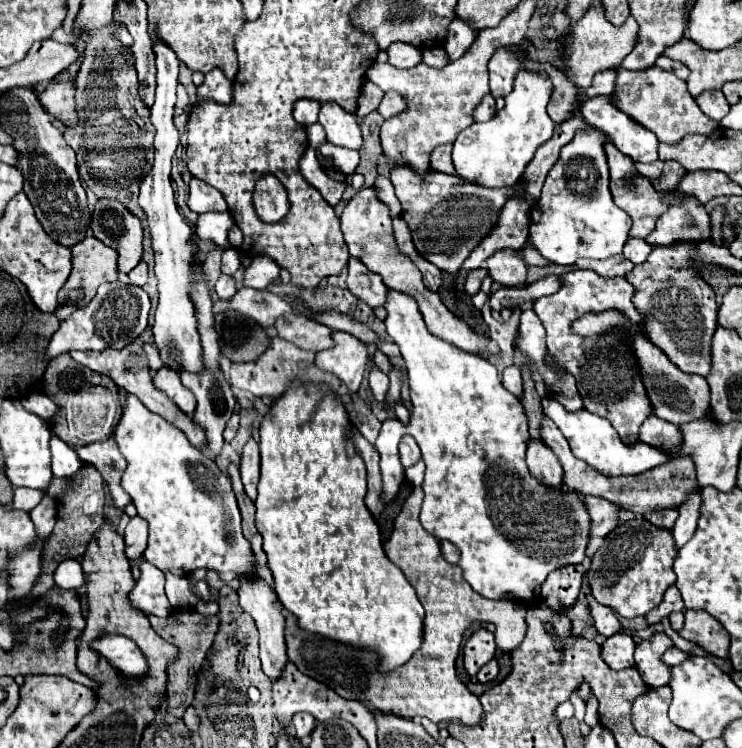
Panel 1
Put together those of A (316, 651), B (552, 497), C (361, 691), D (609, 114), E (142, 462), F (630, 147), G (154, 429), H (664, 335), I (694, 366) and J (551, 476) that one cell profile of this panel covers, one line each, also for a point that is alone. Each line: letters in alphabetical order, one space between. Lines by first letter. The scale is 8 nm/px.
A C
B
D F
E G
H I
J

